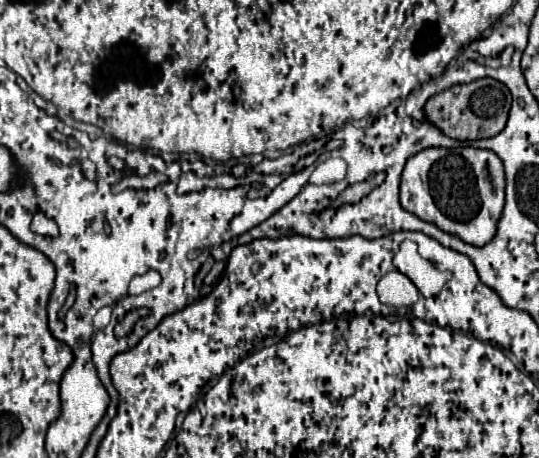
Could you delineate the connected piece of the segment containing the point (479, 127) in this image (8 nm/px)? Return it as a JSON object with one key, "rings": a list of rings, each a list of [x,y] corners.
{"rings":[[[478,78],[468,84],[456,84],[452,88],[446,88],[438,94],[434,94],[424,110],[432,124],[436,124],[444,134],[456,138],[456,140],[478,140],[478,138],[490,138],[498,134],[508,120],[512,96],[510,90],[494,80],[494,78]]]}

